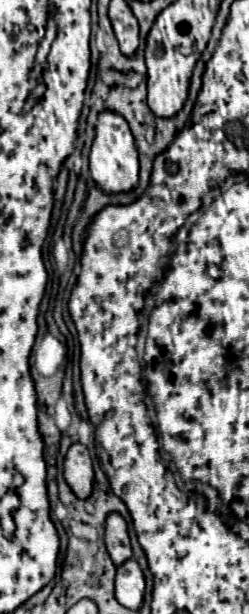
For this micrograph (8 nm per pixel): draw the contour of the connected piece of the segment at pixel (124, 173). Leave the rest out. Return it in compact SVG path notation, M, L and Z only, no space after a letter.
M102 110L96 116L96 138L90 150L90 174L104 192L126 192L138 184L138 152L134 146L128 122L112 110Z

